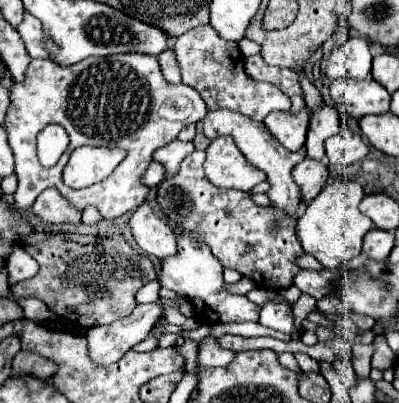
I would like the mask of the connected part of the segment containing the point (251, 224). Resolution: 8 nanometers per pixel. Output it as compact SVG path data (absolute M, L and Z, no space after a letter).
M193 151L181 161L177 175L167 177L157 187L157 203L161 215L171 227L191 233L209 245L211 253L221 261L223 267L239 271L249 277L261 289L287 289L293 285L293 277L301 271L295 265L297 257L303 255L303 247L295 235L297 219L281 213L271 205L261 207L251 199L251 193L219 189L205 179L203 173L205 151Z

